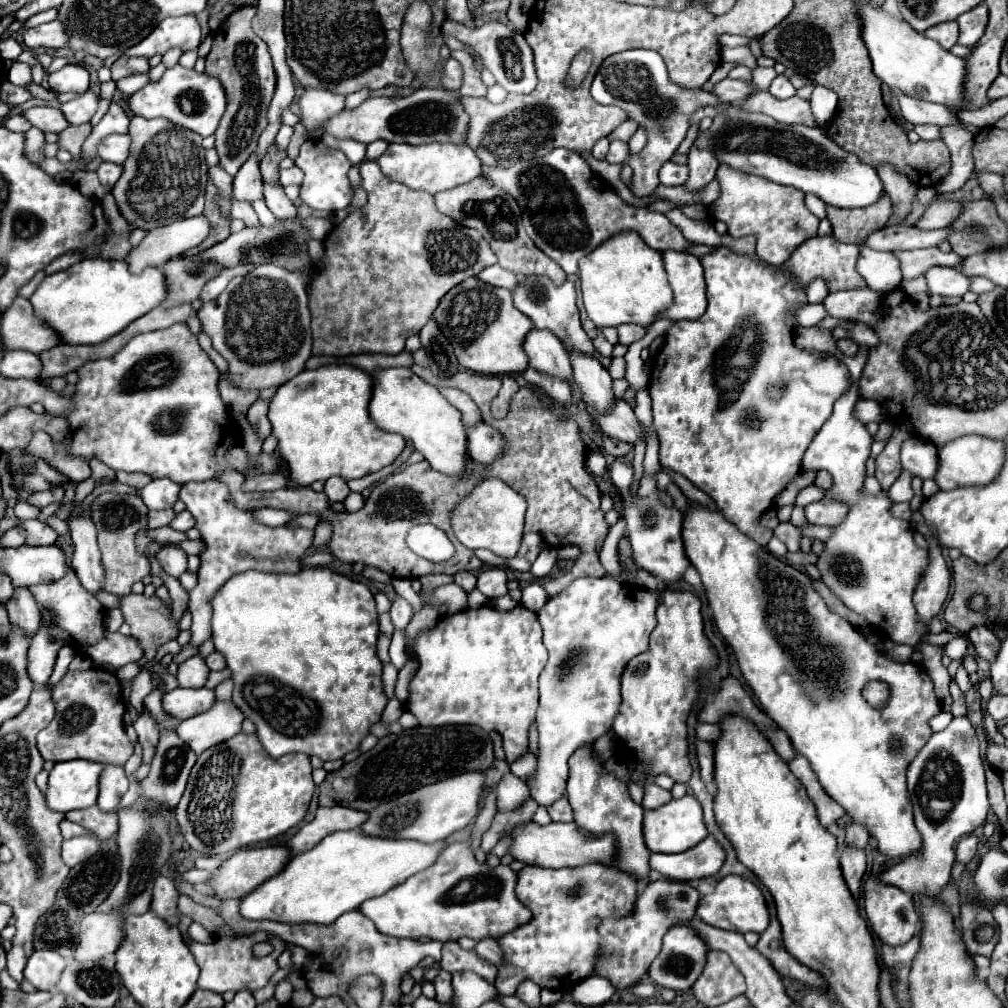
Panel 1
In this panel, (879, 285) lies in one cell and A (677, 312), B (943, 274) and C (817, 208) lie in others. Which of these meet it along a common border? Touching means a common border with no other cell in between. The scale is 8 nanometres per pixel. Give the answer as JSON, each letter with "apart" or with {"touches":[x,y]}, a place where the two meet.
{"A":"apart","B":"apart","C":"apart"}

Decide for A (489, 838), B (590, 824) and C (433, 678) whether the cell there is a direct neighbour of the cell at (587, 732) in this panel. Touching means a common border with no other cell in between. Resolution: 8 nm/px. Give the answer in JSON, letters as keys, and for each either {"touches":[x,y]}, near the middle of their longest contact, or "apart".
{"A":{"touches":[534,800]},"B":{"touches":[568,765]},"C":{"touches":[545,664]}}

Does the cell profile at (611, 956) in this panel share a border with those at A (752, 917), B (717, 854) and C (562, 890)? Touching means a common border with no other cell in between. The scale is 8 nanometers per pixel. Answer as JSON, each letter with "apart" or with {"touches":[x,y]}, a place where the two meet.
{"A":{"touches":[697,905]},"B":{"touches":[678,880]},"C":{"touches":[607,918]}}

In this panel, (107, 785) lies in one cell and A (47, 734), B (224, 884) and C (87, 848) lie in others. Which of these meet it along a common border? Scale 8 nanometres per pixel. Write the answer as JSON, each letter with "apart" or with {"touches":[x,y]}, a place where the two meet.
{"A":{"touches":[115,764]},"B":"apart","C":"apart"}

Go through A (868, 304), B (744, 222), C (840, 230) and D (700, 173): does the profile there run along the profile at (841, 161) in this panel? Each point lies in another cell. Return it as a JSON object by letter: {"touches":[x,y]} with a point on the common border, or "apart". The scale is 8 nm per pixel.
{"A":"apart","B":{"touches":[762,176]},"C":{"touches":[855,207]},"D":{"touches":[710,150]}}

